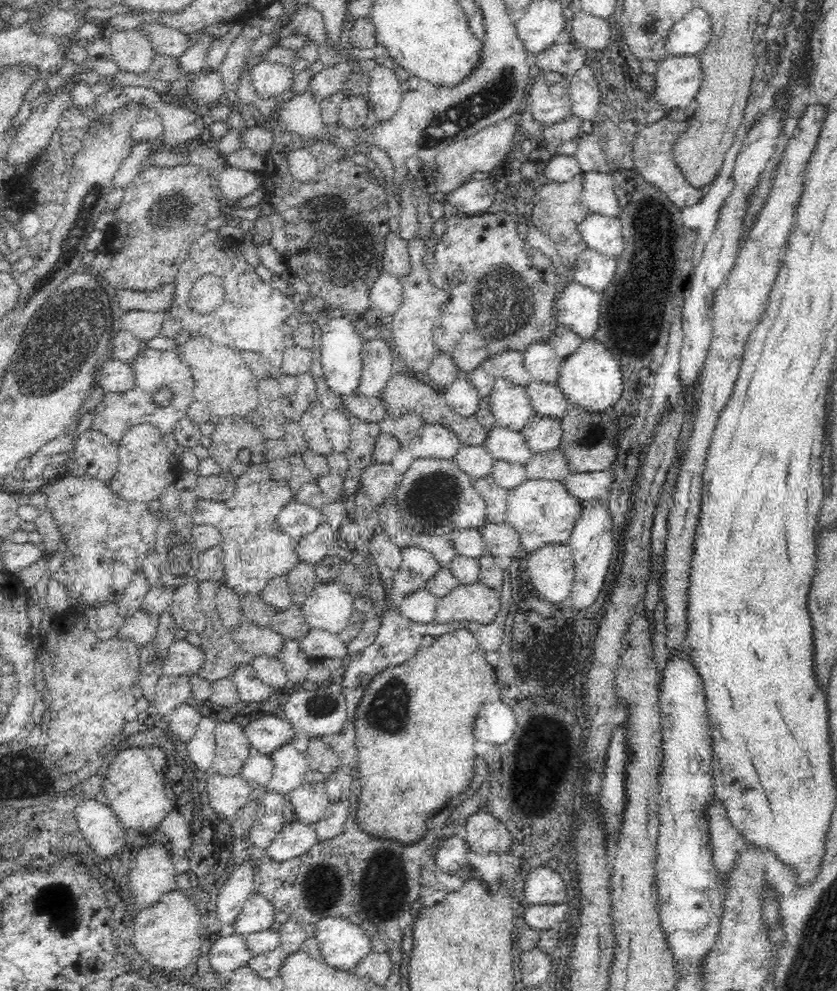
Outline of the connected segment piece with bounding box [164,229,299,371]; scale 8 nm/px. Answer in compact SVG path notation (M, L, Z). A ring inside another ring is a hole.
M207 230L201 238L195 241L195 244L190 248L186 261L180 266L179 273L175 277L174 300L168 308L168 312L164 313L167 317L178 319L181 322L181 328L187 330L192 337L198 336L208 337L212 342L230 346L234 352L240 352L242 356L243 351L251 350L258 352L261 356L263 365L269 365L275 370L280 371L283 360L283 352L286 349L284 340L287 338L282 331L282 323L286 322L290 315L293 315L295 308L299 306L299 301L293 298L292 294L282 294L270 283L266 284L260 280L260 276L256 274L254 266L250 266L246 258L242 256L240 251L241 242L237 238L231 236L220 236L219 230ZM204 274L214 274L223 281L225 294L223 297L222 305L212 312L204 316L198 316L188 306L190 292L192 287L200 276Z

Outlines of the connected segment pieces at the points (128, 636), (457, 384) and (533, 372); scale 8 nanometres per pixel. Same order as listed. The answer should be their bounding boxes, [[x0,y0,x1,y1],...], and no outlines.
[[116,609,159,648],[442,375,481,417],[523,341,562,384]]

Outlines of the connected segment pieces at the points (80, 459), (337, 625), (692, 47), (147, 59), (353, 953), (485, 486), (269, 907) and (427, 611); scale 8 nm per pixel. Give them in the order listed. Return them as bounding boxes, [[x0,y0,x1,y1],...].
[[69,429,119,482],[300,580,354,635],[666,5,711,56],[108,30,157,73],[315,917,371,970],[472,475,507,524],[233,893,275,937],[398,589,437,624]]

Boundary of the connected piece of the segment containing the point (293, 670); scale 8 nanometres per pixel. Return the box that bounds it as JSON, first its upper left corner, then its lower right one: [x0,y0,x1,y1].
[276,638,310,687]

